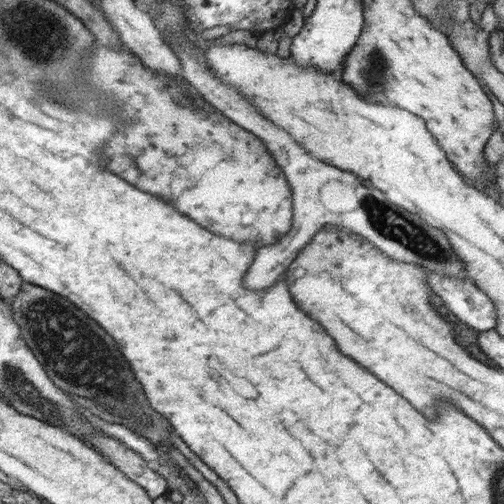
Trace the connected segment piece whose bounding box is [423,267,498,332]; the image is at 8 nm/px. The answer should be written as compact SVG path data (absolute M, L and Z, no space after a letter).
M423 269L430 291L442 298L454 316L478 332L495 328L498 320L495 304L474 283Z

